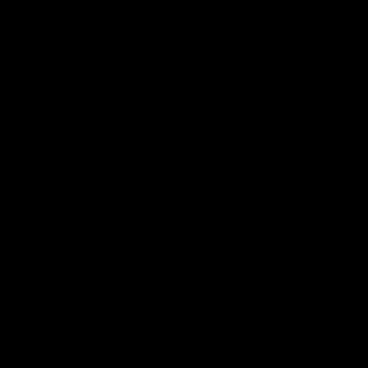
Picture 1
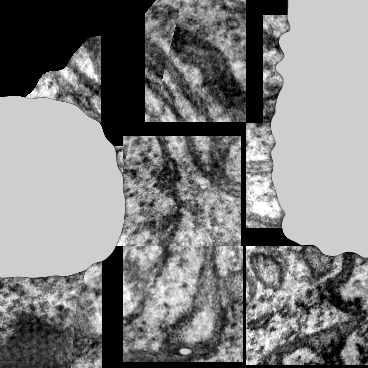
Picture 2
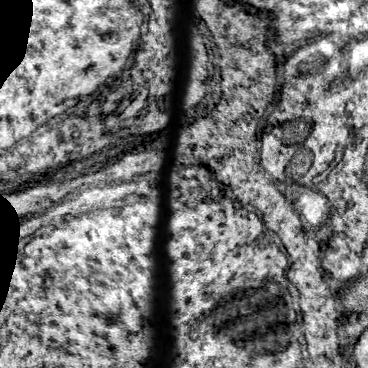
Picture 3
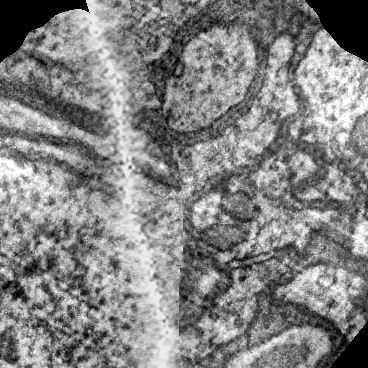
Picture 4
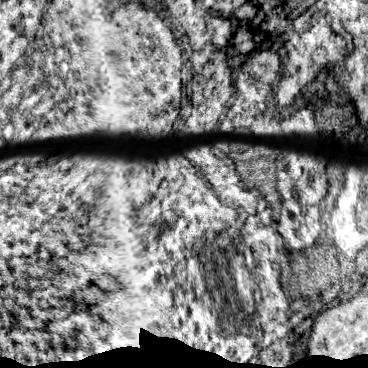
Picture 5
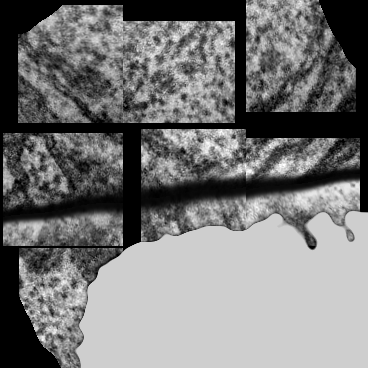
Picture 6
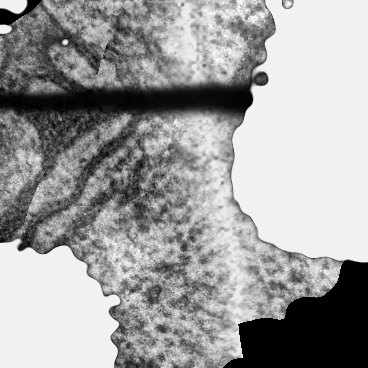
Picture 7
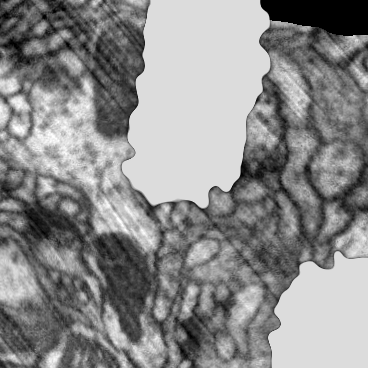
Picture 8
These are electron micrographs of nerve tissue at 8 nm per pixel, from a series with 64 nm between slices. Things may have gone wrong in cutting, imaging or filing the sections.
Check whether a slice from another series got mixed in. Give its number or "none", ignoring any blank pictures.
8

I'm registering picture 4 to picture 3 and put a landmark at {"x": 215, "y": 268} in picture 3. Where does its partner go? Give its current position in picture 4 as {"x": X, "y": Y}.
{"x": 116, "y": 343}

